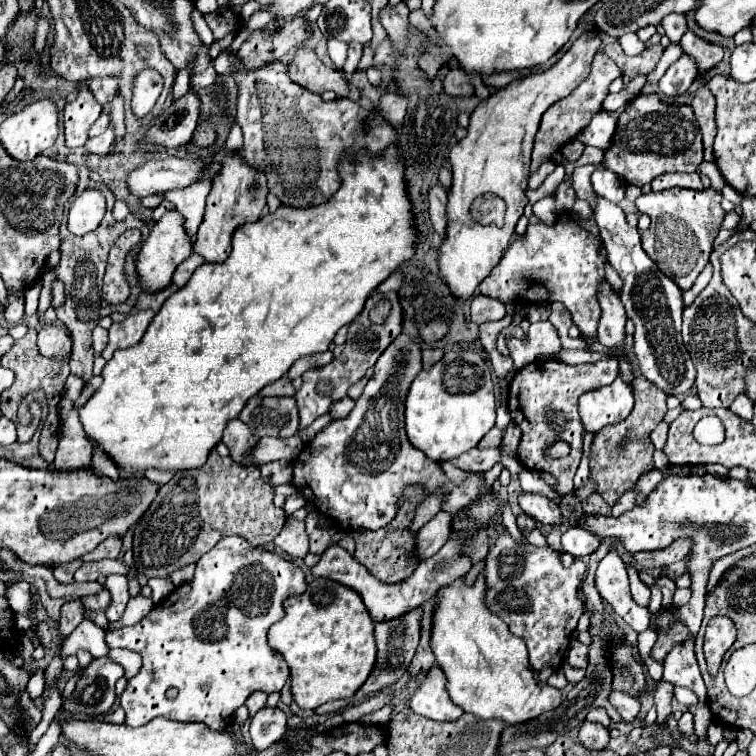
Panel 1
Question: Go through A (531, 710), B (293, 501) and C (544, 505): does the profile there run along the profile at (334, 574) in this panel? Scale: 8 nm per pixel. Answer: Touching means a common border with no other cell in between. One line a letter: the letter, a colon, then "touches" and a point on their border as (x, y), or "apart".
A: touches (448, 583)
B: apart
C: apart

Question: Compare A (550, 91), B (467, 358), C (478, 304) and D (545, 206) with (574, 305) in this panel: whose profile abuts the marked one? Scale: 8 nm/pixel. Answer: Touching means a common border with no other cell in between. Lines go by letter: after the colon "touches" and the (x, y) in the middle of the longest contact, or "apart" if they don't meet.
A: touches (492, 269)
B: apart
C: touches (491, 297)
D: touches (544, 221)

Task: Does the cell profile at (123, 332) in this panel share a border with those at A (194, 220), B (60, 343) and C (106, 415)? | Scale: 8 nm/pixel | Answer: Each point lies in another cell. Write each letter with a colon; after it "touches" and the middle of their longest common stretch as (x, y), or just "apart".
A: apart
B: apart
C: touches (136, 343)

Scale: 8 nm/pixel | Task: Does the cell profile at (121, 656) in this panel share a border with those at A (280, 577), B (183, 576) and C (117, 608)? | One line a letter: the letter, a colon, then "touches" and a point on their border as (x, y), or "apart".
A: touches (133, 651)
B: apart
C: apart

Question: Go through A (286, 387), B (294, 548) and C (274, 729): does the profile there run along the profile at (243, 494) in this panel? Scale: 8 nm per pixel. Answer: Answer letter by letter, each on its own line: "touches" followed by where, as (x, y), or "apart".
A: apart
B: touches (281, 530)
C: apart

